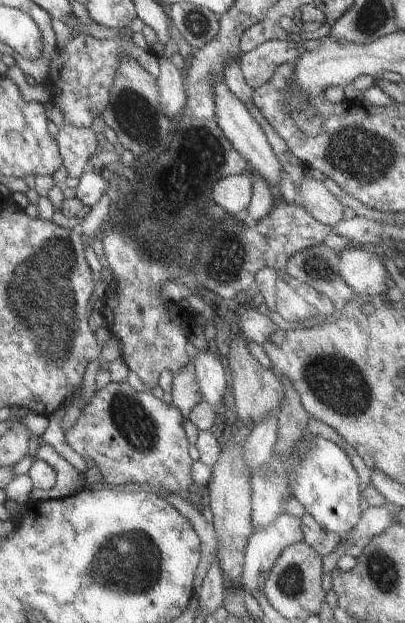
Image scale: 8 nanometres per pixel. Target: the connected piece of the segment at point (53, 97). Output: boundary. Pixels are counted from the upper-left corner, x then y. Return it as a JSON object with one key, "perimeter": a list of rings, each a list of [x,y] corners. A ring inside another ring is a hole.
{"perimeter":[[[72,31],[71,34],[71,39],[65,41],[63,48],[55,45],[45,83],[49,87],[47,102],[59,109],[70,127],[89,128],[93,118],[101,117],[106,104],[110,103],[111,79],[114,79],[114,71],[118,71],[120,55],[130,55],[148,75],[154,78],[158,75],[157,57],[149,48],[123,41],[118,35],[110,39],[96,39],[84,32]]]}

